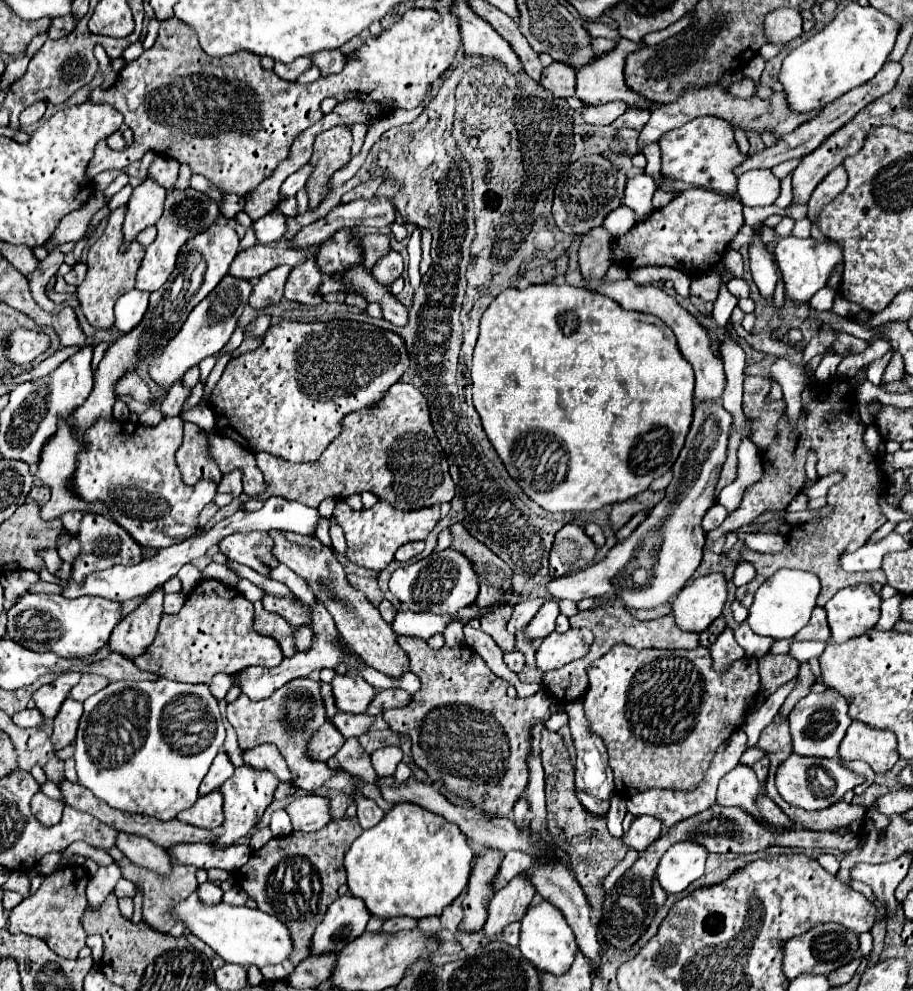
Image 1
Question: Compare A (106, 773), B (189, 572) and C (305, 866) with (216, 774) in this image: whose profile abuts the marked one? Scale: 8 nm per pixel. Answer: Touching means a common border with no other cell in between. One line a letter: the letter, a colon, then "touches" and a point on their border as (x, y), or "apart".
A: touches (206, 773)
B: apart
C: apart

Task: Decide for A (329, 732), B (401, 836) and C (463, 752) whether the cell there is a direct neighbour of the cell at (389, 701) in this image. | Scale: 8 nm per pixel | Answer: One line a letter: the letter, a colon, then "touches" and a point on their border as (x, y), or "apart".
A: apart
B: apart
C: touches (398, 707)

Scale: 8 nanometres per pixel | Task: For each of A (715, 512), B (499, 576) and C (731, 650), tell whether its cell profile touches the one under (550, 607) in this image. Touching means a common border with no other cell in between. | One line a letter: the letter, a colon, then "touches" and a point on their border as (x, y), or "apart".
A: apart
B: apart
C: apart

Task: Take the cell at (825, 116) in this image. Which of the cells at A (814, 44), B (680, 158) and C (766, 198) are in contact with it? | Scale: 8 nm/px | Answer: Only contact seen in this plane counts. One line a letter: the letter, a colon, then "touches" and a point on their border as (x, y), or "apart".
A: touches (857, 86)
B: touches (740, 165)
C: touches (755, 168)

